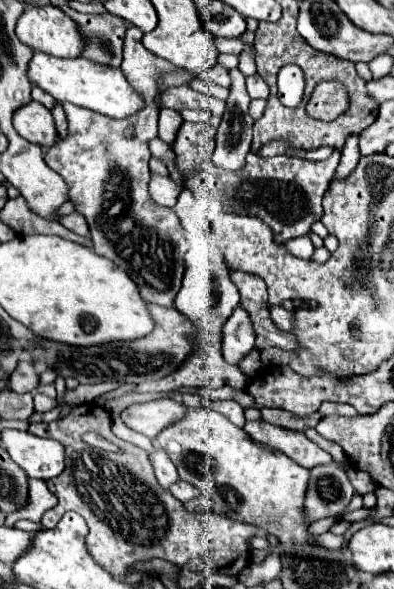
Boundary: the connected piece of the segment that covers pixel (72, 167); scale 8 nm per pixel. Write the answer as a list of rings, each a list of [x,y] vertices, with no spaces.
[[[128,28],[124,36],[122,70],[130,86],[142,94],[146,108],[138,110],[138,114],[132,114],[130,118],[116,120],[98,112],[86,112],[74,104],[64,104],[68,136],[54,144],[46,152],[44,160],[70,186],[70,200],[88,220],[94,242],[92,250],[126,270],[128,276],[140,286],[140,294],[146,302],[172,306],[180,290],[184,252],[188,250],[188,244],[176,228],[168,224],[176,222],[172,208],[156,204],[148,194],[148,142],[158,134],[160,108],[154,102],[154,94],[158,94],[162,78],[180,68],[158,58],[156,54],[150,54],[150,50],[142,44],[142,36],[144,34],[138,28]]]

